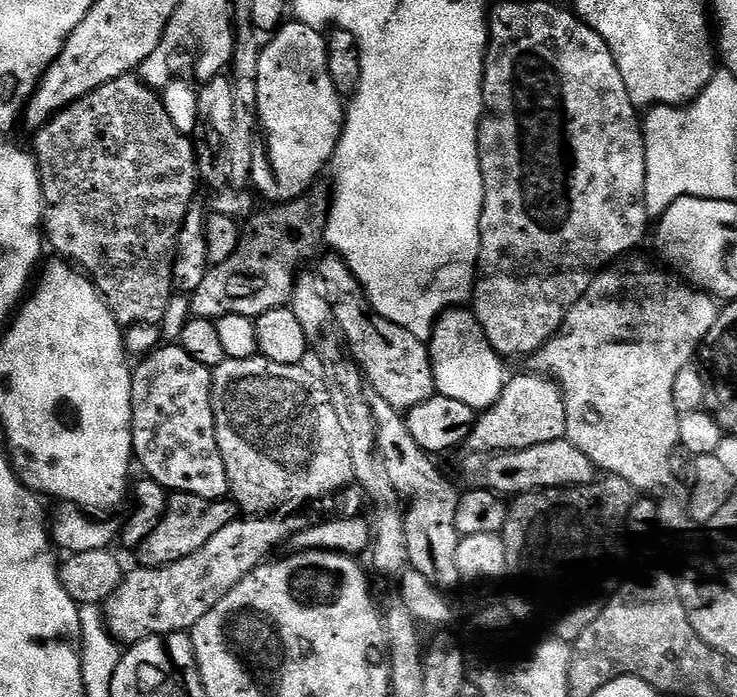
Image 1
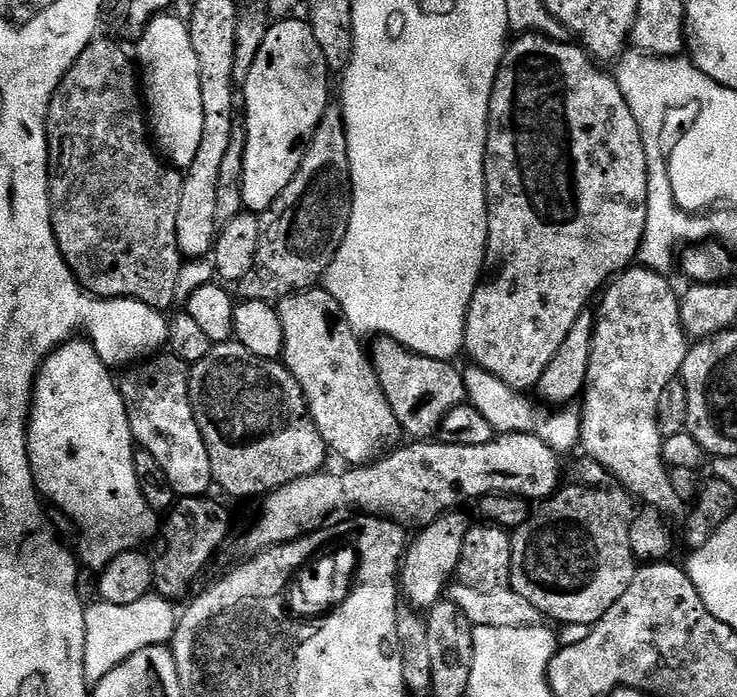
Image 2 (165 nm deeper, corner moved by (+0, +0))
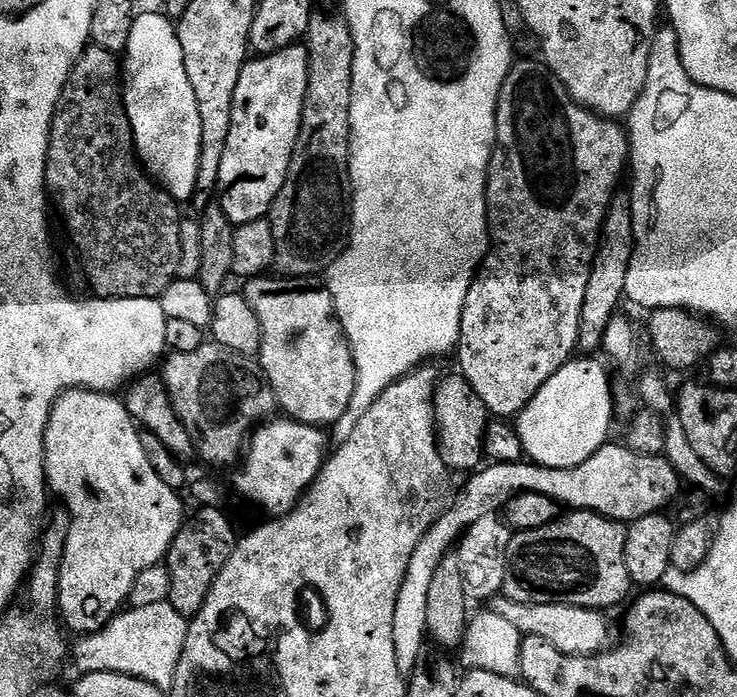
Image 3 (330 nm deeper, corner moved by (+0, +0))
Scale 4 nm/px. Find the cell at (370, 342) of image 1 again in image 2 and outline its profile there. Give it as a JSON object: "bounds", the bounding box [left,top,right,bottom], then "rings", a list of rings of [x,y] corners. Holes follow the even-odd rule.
{"bounds":[374,338,467,442],"rings":[[[380,338],[375,344],[374,363],[378,382],[398,418],[401,433],[416,442],[432,440],[439,433],[446,416],[467,401],[463,371],[447,360],[426,358],[411,352],[396,340]]]}

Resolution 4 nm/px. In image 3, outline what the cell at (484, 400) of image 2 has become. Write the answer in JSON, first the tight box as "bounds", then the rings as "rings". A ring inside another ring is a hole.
{"bounds":[514,358,612,468],"rings":[[[573,358],[558,370],[530,398],[528,405],[521,410],[520,415],[515,417],[514,423],[518,430],[518,438],[522,438],[525,457],[533,464],[541,464],[547,468],[573,468],[590,454],[594,454],[598,449],[609,443],[608,431],[612,428],[612,384],[608,381],[608,372],[596,361],[596,358]]]}

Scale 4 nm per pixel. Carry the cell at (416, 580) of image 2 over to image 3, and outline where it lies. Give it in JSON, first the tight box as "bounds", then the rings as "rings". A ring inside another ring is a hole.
{"bounds":[394,442,682,662],"rings":[[[609,442],[602,445],[586,462],[582,462],[573,468],[547,468],[541,464],[531,462],[521,462],[518,464],[493,464],[481,467],[479,470],[471,473],[468,480],[460,488],[460,493],[445,507],[426,530],[422,542],[418,542],[414,554],[410,554],[410,566],[406,566],[406,578],[402,578],[402,586],[398,590],[398,602],[394,610],[394,658],[401,662],[411,662],[418,658],[420,649],[425,647],[426,637],[428,636],[428,627],[426,626],[426,601],[430,594],[430,581],[434,578],[434,570],[442,562],[442,558],[448,556],[454,548],[454,545],[464,535],[464,531],[478,518],[495,513],[503,509],[508,503],[508,499],[517,492],[533,492],[534,494],[546,494],[554,503],[563,506],[568,510],[579,510],[581,512],[596,512],[599,516],[605,516],[611,520],[621,522],[631,522],[638,518],[646,518],[655,512],[663,513],[664,507],[679,494],[682,489],[680,476],[673,470],[668,457],[661,454],[651,456],[650,454],[638,454],[630,450],[623,443],[615,444]]]}

